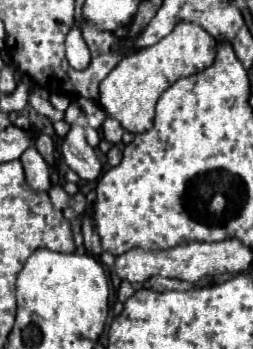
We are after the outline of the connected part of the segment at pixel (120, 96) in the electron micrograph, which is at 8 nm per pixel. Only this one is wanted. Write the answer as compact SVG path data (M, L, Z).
M178 22L176 28L168 36L160 38L156 44L126 54L100 82L98 102L108 116L116 118L122 124L126 132L142 134L152 128L154 104L160 92L176 82L180 76L192 76L212 66L216 60L216 48L218 42L210 38L198 24Z

